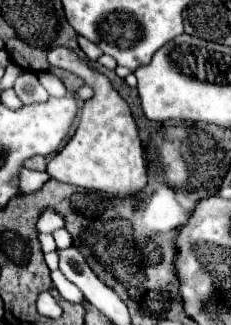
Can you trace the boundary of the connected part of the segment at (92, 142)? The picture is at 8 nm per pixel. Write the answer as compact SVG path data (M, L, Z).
M58 46L48 52L48 62L52 66L64 68L76 76L80 76L90 88L94 88L94 96L86 100L80 110L80 126L72 140L48 162L50 178L56 178L66 184L82 186L88 190L102 190L106 194L128 198L138 194L146 182L146 162L144 162L144 148L138 136L136 120L132 118L128 102L112 88L110 80L92 70L74 50Z

